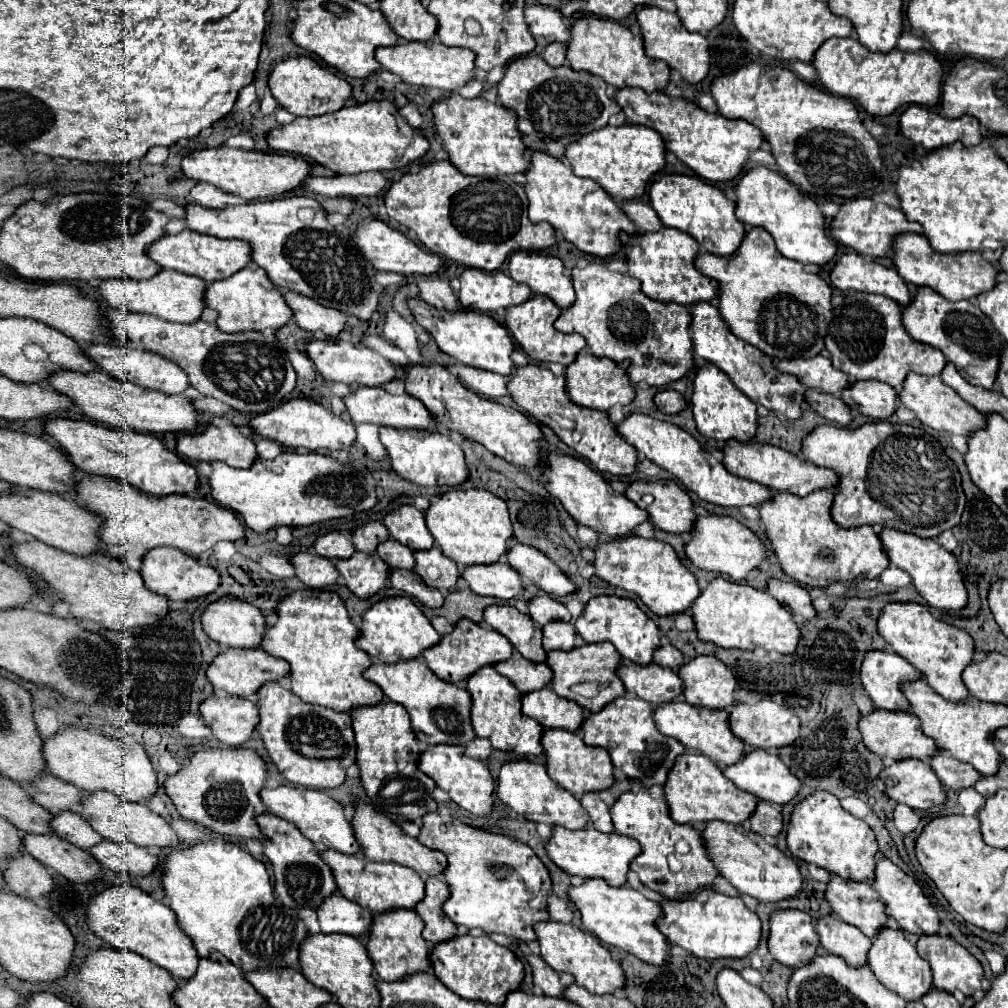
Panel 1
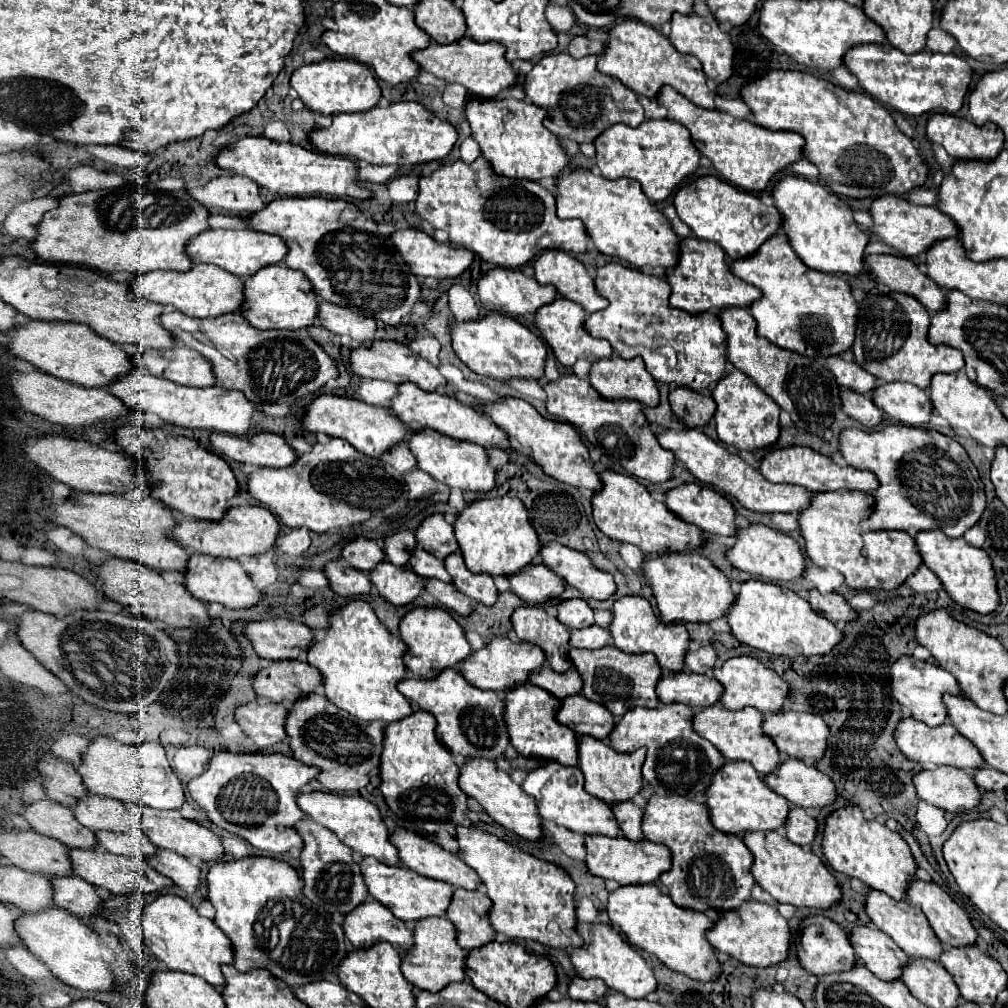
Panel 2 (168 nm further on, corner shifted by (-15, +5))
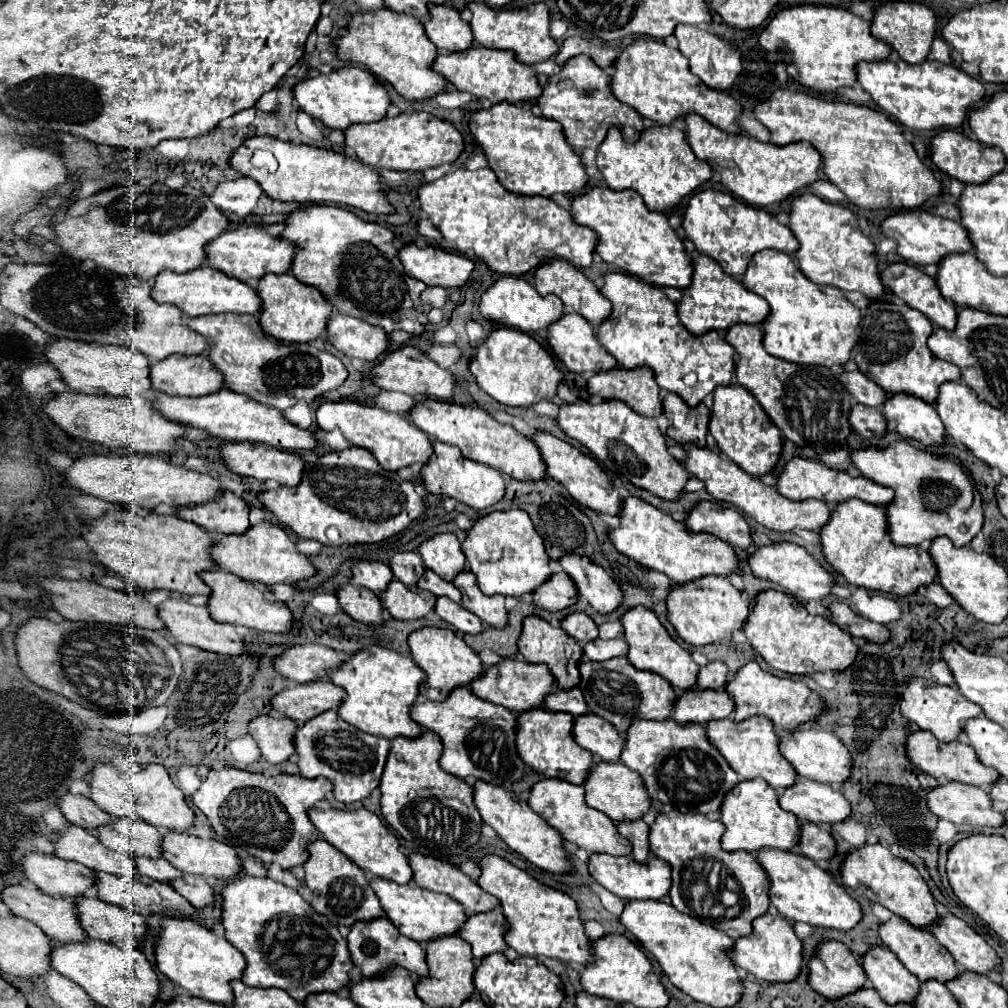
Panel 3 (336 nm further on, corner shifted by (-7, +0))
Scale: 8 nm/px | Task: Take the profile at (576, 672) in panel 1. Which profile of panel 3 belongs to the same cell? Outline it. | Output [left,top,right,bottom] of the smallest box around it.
[579,658,677,736]

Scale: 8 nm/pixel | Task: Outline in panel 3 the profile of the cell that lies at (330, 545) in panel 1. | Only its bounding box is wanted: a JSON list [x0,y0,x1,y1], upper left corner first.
[351,562,393,594]

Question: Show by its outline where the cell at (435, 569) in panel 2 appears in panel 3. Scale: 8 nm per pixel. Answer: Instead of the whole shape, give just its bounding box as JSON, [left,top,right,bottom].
[417,570,461,602]

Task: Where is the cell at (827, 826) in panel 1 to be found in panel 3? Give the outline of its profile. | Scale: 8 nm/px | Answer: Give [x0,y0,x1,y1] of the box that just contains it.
[841,844,941,928]

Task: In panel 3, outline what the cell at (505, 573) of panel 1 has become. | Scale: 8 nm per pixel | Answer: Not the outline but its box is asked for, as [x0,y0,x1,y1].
[533,572,579,612]

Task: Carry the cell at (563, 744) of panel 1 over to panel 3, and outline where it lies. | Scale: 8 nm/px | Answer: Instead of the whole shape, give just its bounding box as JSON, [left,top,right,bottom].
[585,762,651,822]

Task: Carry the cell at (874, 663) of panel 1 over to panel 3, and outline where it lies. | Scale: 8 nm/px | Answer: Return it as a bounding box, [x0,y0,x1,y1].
[901,680,983,742]

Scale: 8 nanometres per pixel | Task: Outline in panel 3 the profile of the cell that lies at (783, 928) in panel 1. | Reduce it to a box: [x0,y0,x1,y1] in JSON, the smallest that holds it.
[809,940,867,1000]

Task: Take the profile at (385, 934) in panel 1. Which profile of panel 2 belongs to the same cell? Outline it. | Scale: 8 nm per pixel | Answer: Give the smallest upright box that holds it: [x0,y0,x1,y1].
[401,917,467,991]

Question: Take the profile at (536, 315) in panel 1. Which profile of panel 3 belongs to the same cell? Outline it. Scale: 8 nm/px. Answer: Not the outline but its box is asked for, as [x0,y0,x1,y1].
[549,314,617,372]

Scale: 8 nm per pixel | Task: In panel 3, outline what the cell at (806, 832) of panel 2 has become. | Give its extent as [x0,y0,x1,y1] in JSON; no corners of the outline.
[799,824,837,862]

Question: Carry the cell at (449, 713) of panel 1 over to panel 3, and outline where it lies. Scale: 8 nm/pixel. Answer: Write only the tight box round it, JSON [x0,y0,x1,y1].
[411,688,525,784]

